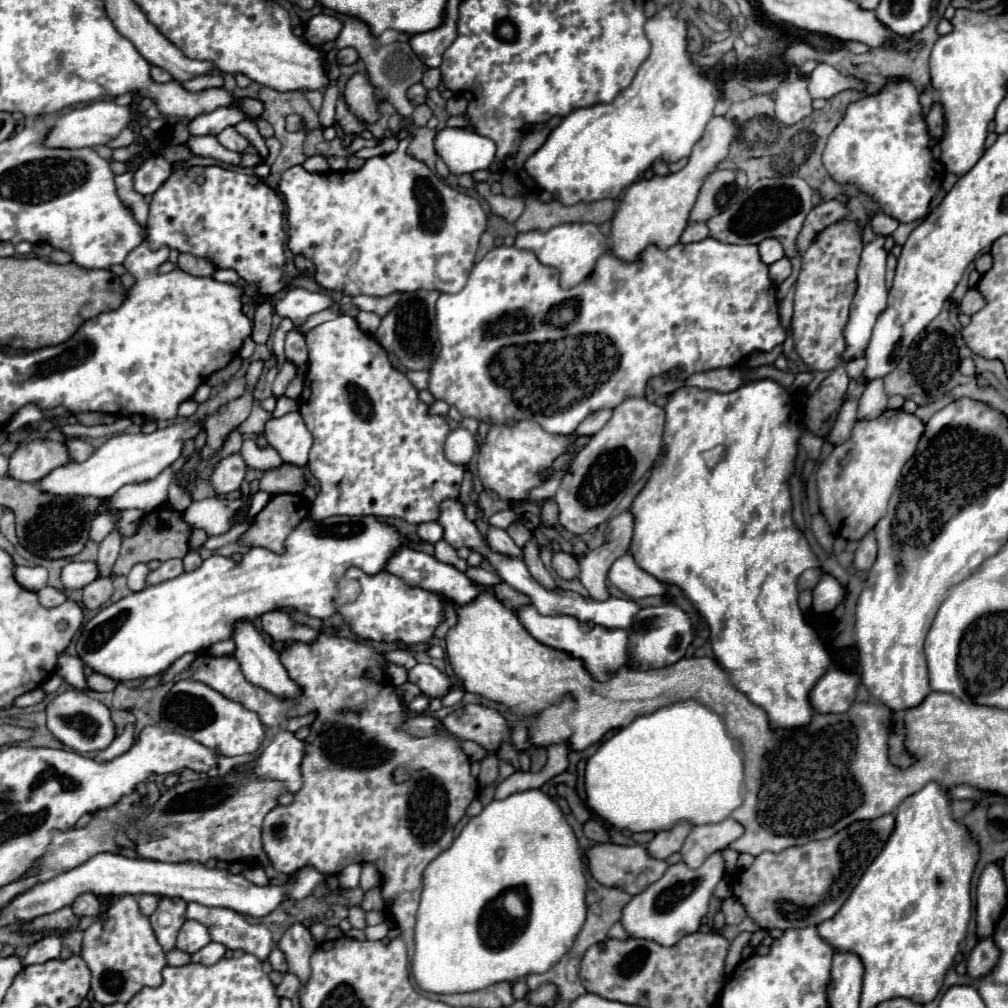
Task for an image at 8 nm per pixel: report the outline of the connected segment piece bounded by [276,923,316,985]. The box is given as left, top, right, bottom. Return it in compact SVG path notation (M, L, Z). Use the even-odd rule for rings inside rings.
M296 923L286 929L286 933L276 943L276 947L280 947L280 951L284 951L284 957L288 963L288 973L294 973L304 985L310 977L310 955L316 947L316 941L312 939L310 931L304 925Z

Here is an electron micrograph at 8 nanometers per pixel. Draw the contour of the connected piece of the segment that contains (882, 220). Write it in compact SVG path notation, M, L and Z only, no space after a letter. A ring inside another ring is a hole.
M876 213L876 215L872 215L870 217L870 227L872 227L872 231L876 233L876 235L890 235L896 227L898 227L900 223L898 221L894 221L892 217L888 217L888 215L884 215L884 213Z

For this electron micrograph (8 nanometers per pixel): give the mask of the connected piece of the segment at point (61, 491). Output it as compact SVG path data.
M184 421L148 435L114 435L102 447L98 447L84 463L72 461L68 463L68 467L58 467L56 471L50 471L44 479L40 479L36 485L42 493L50 495L92 495L98 499L106 499L124 485L154 479L160 471L164 471L180 457L182 445L190 437L196 437L200 429L202 421Z

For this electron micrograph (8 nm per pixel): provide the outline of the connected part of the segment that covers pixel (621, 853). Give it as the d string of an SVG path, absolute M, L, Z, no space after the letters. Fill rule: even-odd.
M600 843L600 845L590 847L586 851L586 857L590 861L592 877L598 883L602 883L606 887L624 889L630 895L638 895L640 891L644 891L648 885L652 885L656 879L660 879L664 875L664 871L668 869L666 861L650 857L648 851L646 851L646 847L642 847L642 845L620 847L620 845L612 845L612 843Z

